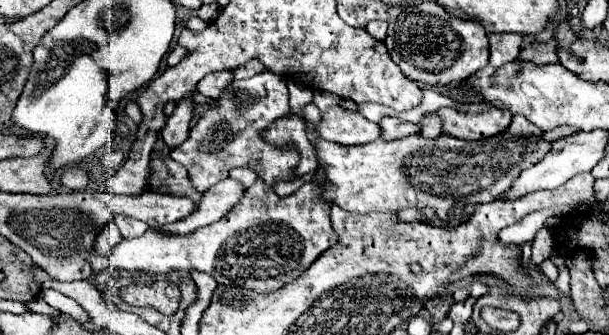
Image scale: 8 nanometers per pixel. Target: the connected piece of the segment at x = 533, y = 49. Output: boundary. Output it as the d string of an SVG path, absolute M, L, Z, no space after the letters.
M553 38L547 42L533 41L533 43L527 43L527 45L523 47L521 59L523 59L523 61L533 61L535 65L559 63L559 59L557 59L557 49L559 49L559 44Z

